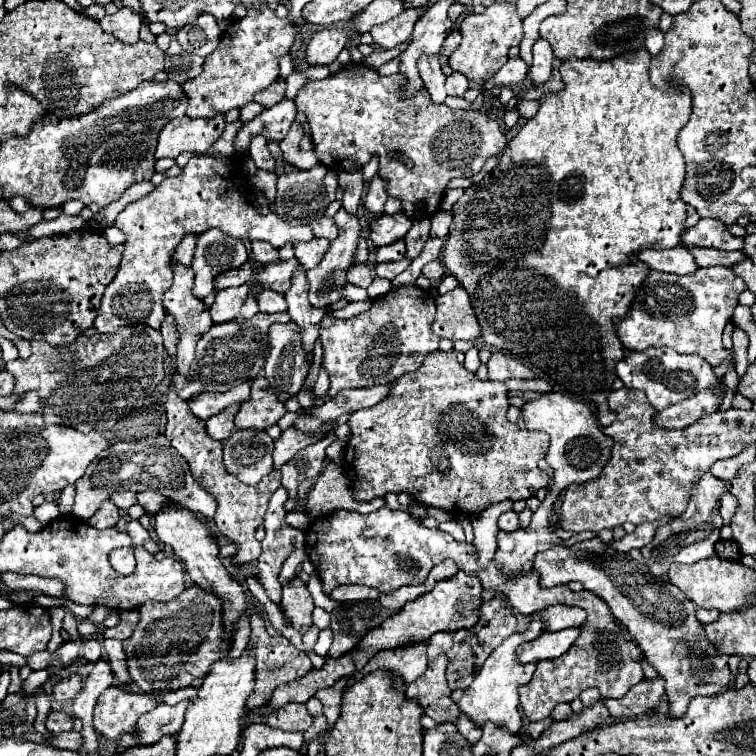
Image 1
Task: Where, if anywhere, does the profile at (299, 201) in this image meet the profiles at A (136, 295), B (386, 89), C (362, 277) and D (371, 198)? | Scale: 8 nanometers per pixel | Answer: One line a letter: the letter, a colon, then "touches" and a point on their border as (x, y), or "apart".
A: touches (289, 223)
B: touches (324, 165)
C: apart
D: apart

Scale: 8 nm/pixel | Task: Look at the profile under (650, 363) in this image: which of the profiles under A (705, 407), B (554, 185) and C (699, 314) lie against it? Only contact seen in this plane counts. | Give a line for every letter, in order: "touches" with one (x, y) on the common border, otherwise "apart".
A: touches (687, 398)
B: touches (619, 361)
C: touches (676, 351)

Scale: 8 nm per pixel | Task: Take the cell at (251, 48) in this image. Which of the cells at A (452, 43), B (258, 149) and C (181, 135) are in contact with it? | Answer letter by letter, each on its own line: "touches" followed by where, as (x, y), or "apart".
A: apart
B: apart
C: touches (204, 117)

